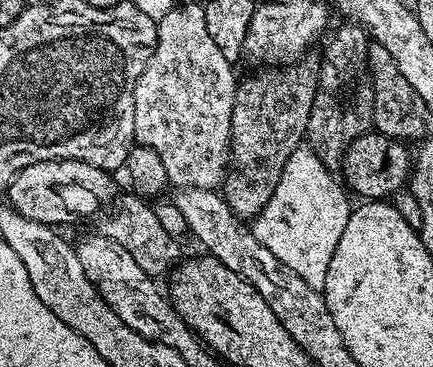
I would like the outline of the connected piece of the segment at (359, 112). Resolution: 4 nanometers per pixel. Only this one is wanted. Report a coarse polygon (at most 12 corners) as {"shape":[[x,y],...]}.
{"shape":[[367,29],[323,48],[305,137],[328,166],[372,131]]}

